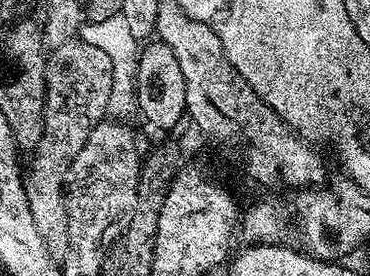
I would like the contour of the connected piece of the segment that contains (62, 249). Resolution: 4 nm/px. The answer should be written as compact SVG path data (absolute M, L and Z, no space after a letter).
M73 39L48 53L46 67L46 95L44 96L44 134L31 154L32 166L26 169L26 188L34 223L44 234L44 242L52 256L62 259L68 254L68 216L64 195L68 169L73 159L82 151L90 131L105 120L112 86L110 55L94 43Z

